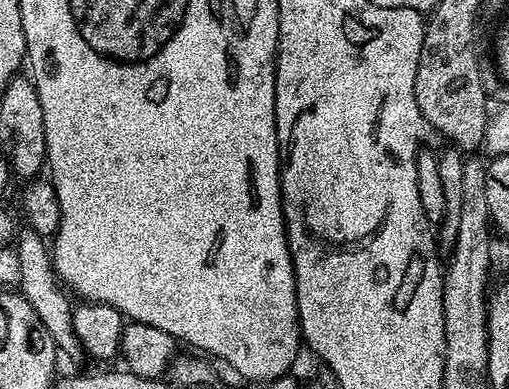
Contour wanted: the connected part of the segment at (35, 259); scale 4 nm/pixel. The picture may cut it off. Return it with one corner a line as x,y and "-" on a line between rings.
23,227
16,236
16,249
20,258
20,276
17,282
17,291
40,314
40,322
52,334
54,347
63,357
71,356
72,359
83,359
82,344
78,341
78,335
74,332
74,315
72,303
66,298
67,293
57,276
54,275
54,263
52,261
52,248
49,243
36,230

